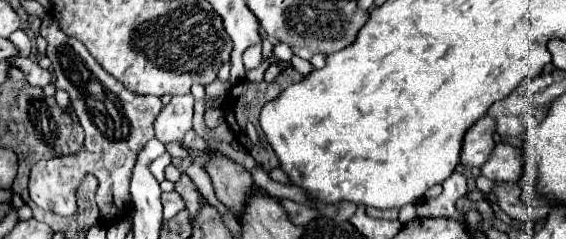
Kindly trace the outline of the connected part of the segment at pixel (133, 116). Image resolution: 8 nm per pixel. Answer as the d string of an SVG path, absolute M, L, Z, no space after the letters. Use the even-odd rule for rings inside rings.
M54 19L42 21L40 35L48 41L46 57L52 61L56 89L64 89L70 95L74 113L86 131L86 139L84 149L80 149L76 155L56 157L56 163L54 159L38 161L32 167L28 183L30 199L42 209L70 217L78 211L76 189L86 175L94 175L98 179L96 203L100 207L100 219L106 223L126 219L130 215L130 169L134 167L138 149L142 149L142 145L154 137L152 125L162 109L162 101L156 95L136 95L122 87L118 79L98 65L98 61L78 39L66 37Z

